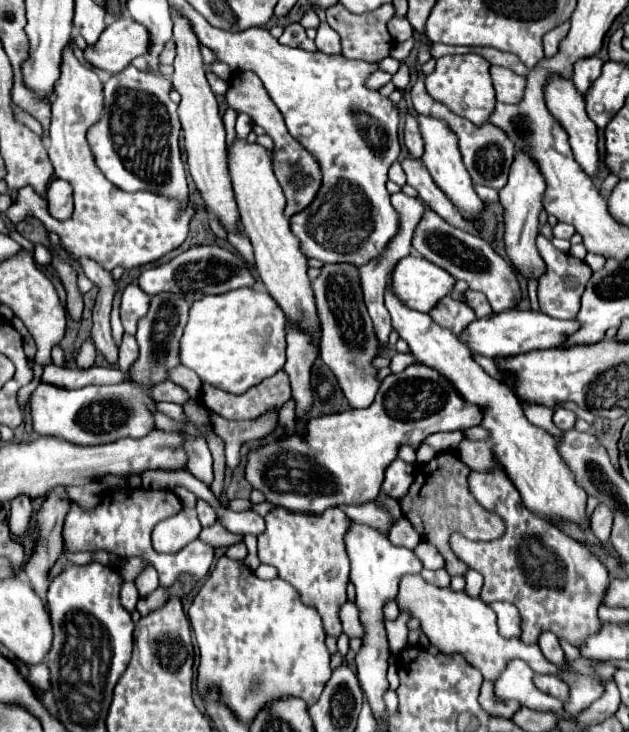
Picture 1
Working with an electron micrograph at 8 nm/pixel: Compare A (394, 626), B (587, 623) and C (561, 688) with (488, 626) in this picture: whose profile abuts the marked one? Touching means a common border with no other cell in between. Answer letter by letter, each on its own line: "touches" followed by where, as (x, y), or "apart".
A: touches (407, 611)
B: touches (526, 643)
C: touches (546, 674)

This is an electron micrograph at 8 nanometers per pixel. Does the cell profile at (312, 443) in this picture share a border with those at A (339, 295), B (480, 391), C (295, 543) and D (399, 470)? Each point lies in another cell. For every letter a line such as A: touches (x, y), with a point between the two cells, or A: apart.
A: touches (372, 402)
B: touches (455, 389)
C: touches (305, 512)
D: touches (384, 473)

